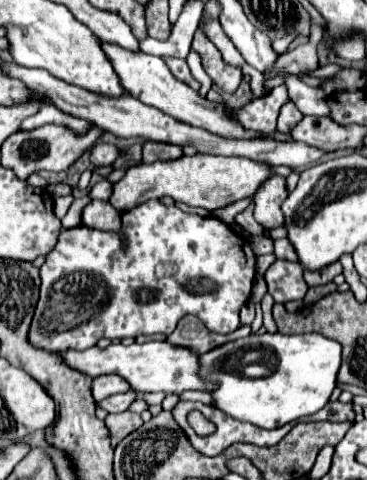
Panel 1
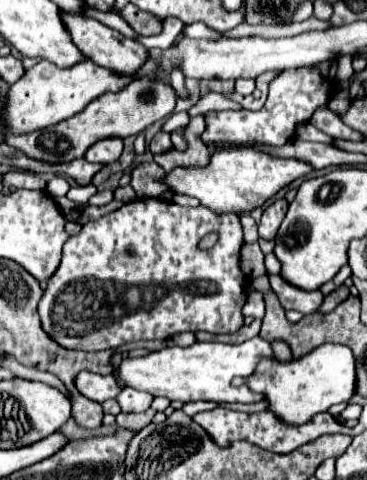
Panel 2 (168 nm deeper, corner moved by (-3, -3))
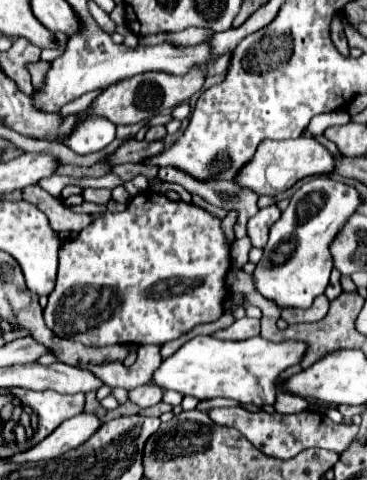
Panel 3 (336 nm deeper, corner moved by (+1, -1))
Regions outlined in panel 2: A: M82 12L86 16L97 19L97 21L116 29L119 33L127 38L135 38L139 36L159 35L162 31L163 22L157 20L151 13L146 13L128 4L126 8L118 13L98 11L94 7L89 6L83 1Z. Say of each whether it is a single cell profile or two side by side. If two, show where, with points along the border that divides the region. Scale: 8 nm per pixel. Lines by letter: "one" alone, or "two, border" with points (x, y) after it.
A: two, border (120, 14), (128, 25), (137, 35)

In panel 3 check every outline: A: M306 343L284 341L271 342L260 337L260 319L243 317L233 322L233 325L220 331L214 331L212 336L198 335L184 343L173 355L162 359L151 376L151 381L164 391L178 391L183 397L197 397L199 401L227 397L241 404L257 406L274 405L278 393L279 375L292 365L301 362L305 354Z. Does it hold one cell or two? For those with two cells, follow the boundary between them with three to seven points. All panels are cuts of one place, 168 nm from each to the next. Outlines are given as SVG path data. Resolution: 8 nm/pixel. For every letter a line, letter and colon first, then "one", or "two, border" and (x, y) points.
A: two, border (259, 335), (243, 339), (221, 339), (212, 336)

